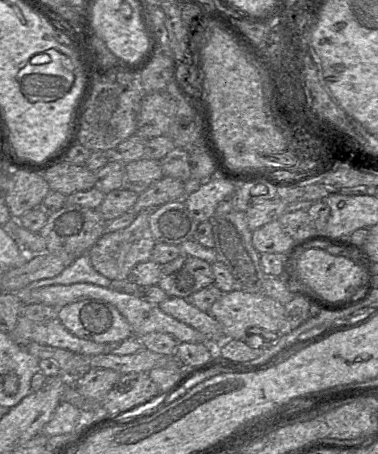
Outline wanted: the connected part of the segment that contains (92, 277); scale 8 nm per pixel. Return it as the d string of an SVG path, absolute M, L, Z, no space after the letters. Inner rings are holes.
M88 253L77 257L60 274L52 278L33 281L19 292L24 304L34 304L30 301L31 290L55 284L93 283L103 287L110 287L111 280L95 270Z

